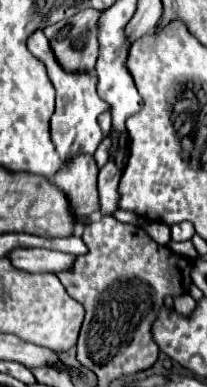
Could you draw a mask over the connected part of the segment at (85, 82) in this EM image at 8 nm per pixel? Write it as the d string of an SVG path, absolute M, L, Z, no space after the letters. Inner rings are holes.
M34 32L28 40L26 40L26 46L28 50L40 60L44 62L46 70L48 70L48 76L56 88L56 110L52 114L52 120L50 120L50 132L52 132L52 142L56 146L56 152L60 154L62 160L70 160L72 156L78 156L78 154L90 154L94 156L96 148L100 146L100 142L104 140L104 134L96 122L98 114L102 114L104 110L108 110L108 104L96 94L96 84L98 84L98 78L88 74L88 72L78 72L78 74L66 74L60 64L56 62L50 46L48 46L48 40L46 36L40 32Z

